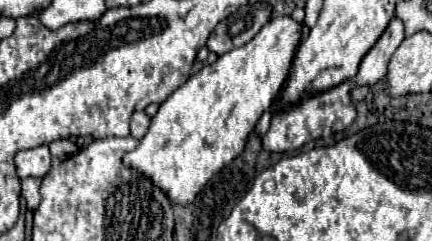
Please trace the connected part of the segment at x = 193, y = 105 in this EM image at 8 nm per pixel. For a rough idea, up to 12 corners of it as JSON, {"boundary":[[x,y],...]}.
{"boundary":[[271,19],[159,105],[123,163],[193,203],[245,151],[301,23]]}

